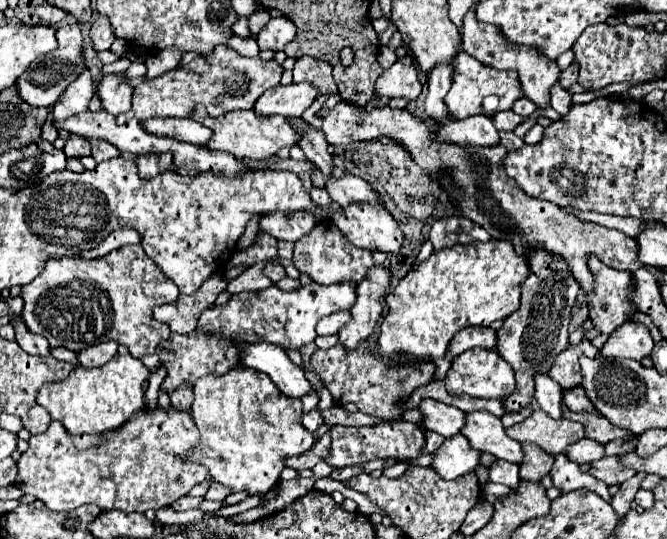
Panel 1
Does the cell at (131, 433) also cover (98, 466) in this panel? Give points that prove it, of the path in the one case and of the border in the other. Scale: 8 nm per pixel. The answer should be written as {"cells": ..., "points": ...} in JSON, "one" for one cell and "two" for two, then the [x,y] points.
{"cells":"one","points":[[111,446]]}

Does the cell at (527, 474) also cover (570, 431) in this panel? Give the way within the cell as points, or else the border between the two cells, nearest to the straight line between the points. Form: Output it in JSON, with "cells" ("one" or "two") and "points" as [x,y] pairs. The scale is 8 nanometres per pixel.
{"cells":"two","points":[[522,444],[524,442],[534,443],[535,445],[541,447],[543,451],[549,453],[549,455],[553,455],[554,458]]}

